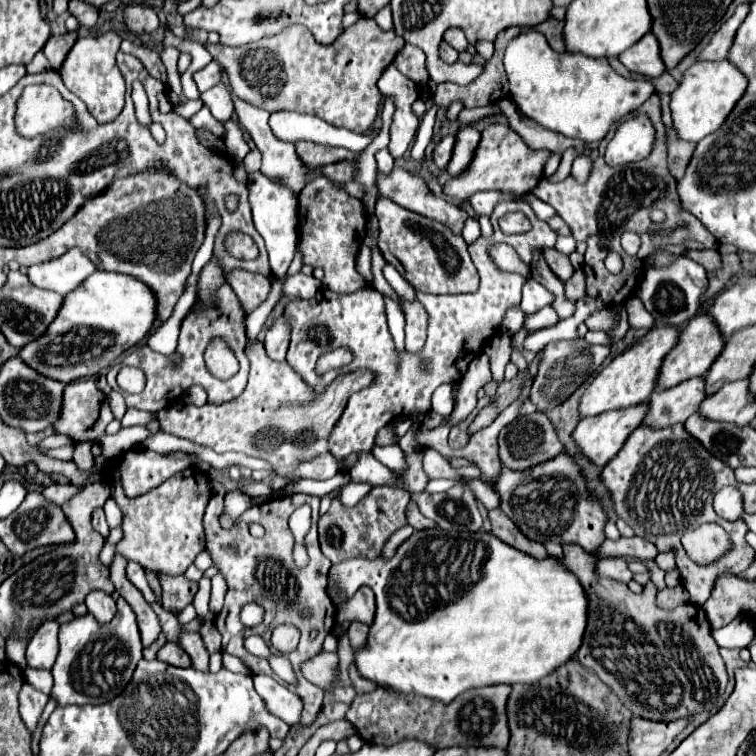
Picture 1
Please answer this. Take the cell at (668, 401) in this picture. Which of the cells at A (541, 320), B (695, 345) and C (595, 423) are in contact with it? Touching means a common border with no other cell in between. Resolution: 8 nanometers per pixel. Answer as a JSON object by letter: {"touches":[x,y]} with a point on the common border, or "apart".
{"A":"apart","B":{"touches":[680,382]},"C":{"touches":[646,414]}}

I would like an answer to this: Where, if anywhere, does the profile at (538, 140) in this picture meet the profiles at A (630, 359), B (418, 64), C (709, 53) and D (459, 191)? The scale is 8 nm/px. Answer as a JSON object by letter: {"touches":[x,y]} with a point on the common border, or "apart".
{"A":"apart","B":"apart","C":"apart","D":{"touches":[526,142]}}

